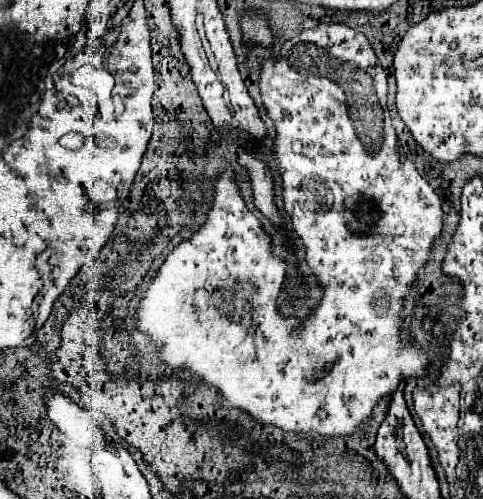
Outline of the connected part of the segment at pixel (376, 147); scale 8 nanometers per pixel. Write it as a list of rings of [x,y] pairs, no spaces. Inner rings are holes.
[[[320,24],[312,30],[304,30],[302,34],[298,34],[296,38],[288,40],[282,46],[282,58],[278,62],[264,62],[262,64],[262,72],[260,72],[260,92],[262,92],[262,100],[264,106],[268,110],[268,116],[272,118],[272,122],[276,124],[276,138],[274,138],[274,156],[278,160],[278,166],[282,170],[282,178],[284,178],[284,204],[286,204],[286,212],[292,218],[294,230],[296,234],[304,240],[306,244],[306,262],[308,266],[314,270],[318,282],[324,288],[324,296],[318,304],[318,308],[314,310],[314,314],[310,318],[304,320],[304,328],[300,328],[300,320],[296,318],[282,318],[278,314],[278,294],[284,282],[284,270],[286,264],[278,258],[272,256],[270,250],[270,238],[264,234],[262,224],[258,222],[258,218],[254,218],[254,214],[246,208],[236,182],[234,182],[234,170],[228,164],[222,164],[222,176],[216,182],[216,194],[214,194],[214,206],[208,212],[208,220],[206,224],[188,240],[182,242],[180,246],[176,246],[172,250],[172,254],[166,258],[166,262],[162,264],[160,272],[156,274],[156,278],[150,282],[148,290],[144,292],[144,298],[138,306],[138,316],[136,316],[136,324],[140,328],[140,332],[146,332],[154,342],[156,348],[160,350],[162,360],[172,366],[172,368],[186,368],[188,372],[200,376],[206,384],[214,384],[220,394],[222,394],[222,406],[224,408],[240,408],[246,410],[254,420],[264,422],[264,424],[272,424],[278,426],[286,432],[310,432],[316,430],[318,434],[326,434],[326,436],[348,436],[352,434],[366,418],[370,418],[372,408],[378,404],[380,396],[384,394],[392,394],[402,378],[410,378],[410,376],[424,376],[426,368],[428,368],[428,358],[422,350],[416,348],[414,340],[408,338],[406,332],[400,332],[400,324],[402,318],[398,316],[402,312],[402,302],[404,296],[410,292],[410,284],[418,278],[416,274],[420,272],[420,268],[424,266],[424,262],[428,260],[430,254],[430,246],[434,242],[436,236],[440,236],[442,230],[442,206],[440,206],[440,198],[438,194],[432,190],[432,186],[416,172],[416,166],[410,160],[400,160],[398,154],[398,138],[392,126],[392,120],[388,116],[388,108],[386,108],[386,74],[368,42],[368,38],[344,24]],[[294,206],[302,208],[302,216],[294,214]],[[238,286],[252,286],[254,292],[248,294],[248,290],[244,292],[244,310],[233,307],[233,300],[236,298],[236,288]]]

